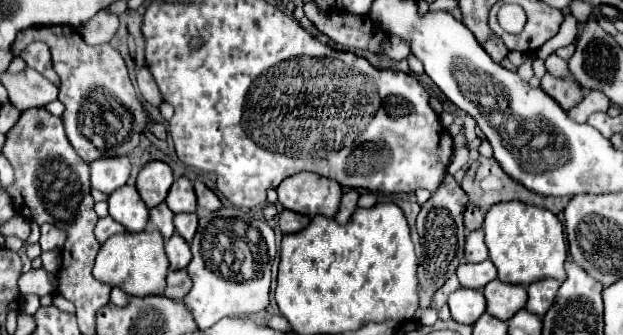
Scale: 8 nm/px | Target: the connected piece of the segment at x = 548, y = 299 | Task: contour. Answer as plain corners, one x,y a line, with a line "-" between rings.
539,279
535,283
531,283
527,287
529,293
529,301
527,301
527,309
539,317
543,317
547,313
547,309
553,305
557,289
559,289
559,281
557,279

